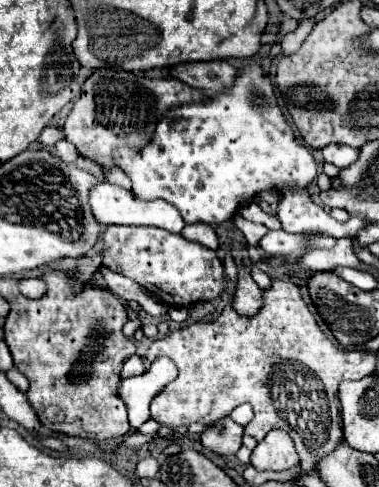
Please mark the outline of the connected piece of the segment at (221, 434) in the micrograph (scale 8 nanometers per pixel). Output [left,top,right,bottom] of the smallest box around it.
[201,417,243,455]

